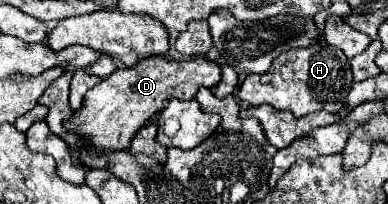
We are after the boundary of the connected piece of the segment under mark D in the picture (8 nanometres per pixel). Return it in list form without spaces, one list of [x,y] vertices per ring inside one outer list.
[[[148,56],[132,68],[114,70],[106,80],[88,90],[84,106],[66,122],[66,128],[86,136],[94,150],[126,150],[134,134],[164,108],[166,100],[190,100],[204,88],[214,88],[222,78],[220,66],[206,56],[190,56],[188,60],[172,60],[168,56]]]

